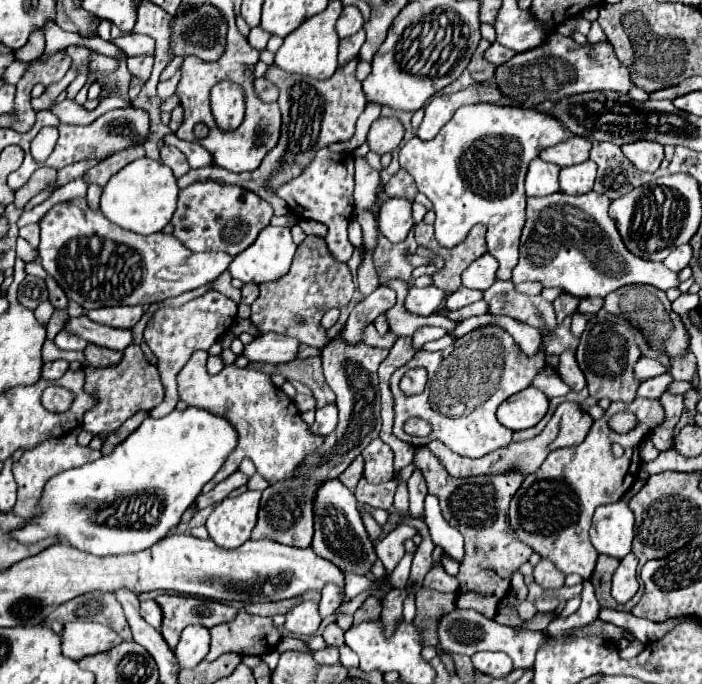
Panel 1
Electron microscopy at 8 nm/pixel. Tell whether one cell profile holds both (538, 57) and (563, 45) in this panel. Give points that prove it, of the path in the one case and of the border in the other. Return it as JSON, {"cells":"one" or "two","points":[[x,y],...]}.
{"cells":"one","points":[[550,52]]}

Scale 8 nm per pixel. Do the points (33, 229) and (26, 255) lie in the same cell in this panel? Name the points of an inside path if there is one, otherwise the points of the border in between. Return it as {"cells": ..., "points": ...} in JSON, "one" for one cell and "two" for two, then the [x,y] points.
{"cells":"two","points":[[19,237],[26,239],[31,244],[31,246],[37,250]]}

